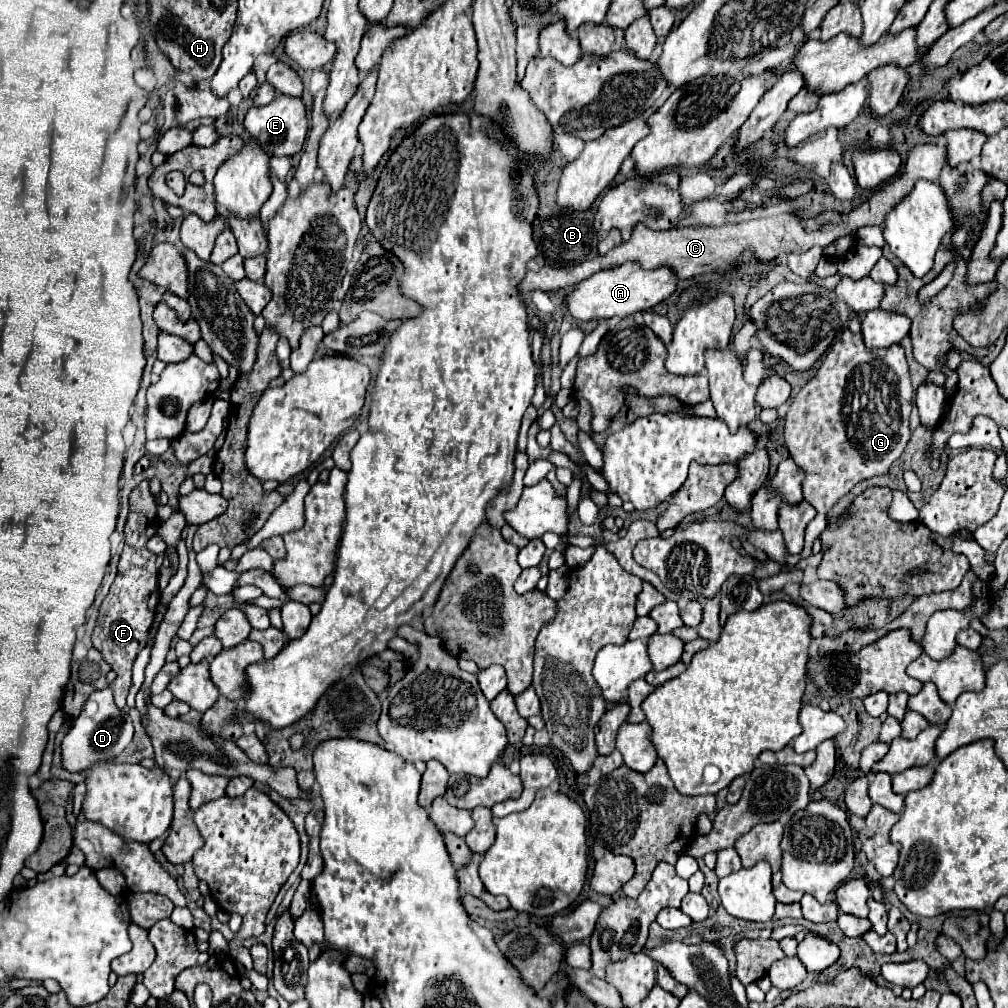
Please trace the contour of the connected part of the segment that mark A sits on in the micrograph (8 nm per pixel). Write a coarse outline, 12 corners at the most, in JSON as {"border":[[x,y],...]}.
{"border":[[669,268],[601,270],[567,294],[579,322],[651,310],[675,292]]}

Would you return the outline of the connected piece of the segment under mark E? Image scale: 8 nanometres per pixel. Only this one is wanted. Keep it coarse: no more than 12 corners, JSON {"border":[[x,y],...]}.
{"border":[[279,94],[243,126],[269,156],[293,156],[307,136],[305,104]]}

